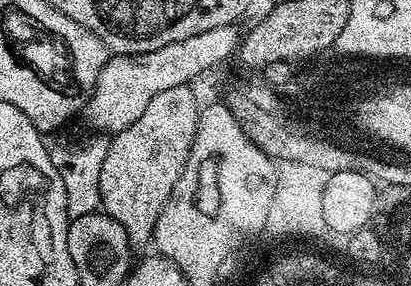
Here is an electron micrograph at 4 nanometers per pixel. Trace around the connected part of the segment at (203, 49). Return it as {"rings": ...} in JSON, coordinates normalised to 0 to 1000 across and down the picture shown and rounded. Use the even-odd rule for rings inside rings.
{"rings":[[[538,87],[528,101],[509,101],[509,115],[479,115],[479,129],[450,129],[450,143],[421,143],[421,157],[392,157],[392,171],[372,171],[363,185],[270,192],[246,241],[226,325],[214,343],[207,406],[212,402],[214,423],[234,444],[229,455],[241,465],[287,465],[314,451],[314,437],[324,437],[324,423],[333,423],[333,409],[343,409],[343,395],[353,395],[363,353],[372,353],[372,339],[382,339],[382,325],[401,325],[401,311],[472,294],[470,283],[482,262],[494,262],[501,248],[538,231],[560,192],[564,203],[579,182],[586,147],[582,101],[572,87]]]}

